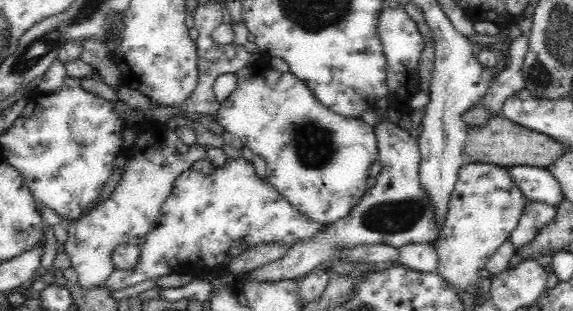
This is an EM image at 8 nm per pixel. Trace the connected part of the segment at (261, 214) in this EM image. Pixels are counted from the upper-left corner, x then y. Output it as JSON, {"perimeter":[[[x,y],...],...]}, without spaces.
{"perimeter":[[[244,158],[230,159],[222,167],[216,167],[213,175],[205,176],[197,170],[189,168],[184,171],[175,182],[171,195],[162,205],[157,224],[147,234],[146,240],[139,245],[141,259],[132,270],[115,270],[106,279],[105,288],[111,293],[137,285],[145,279],[161,277],[169,274],[189,274],[199,277],[213,272],[220,274],[226,270],[230,259],[238,257],[249,247],[260,243],[281,243],[287,248],[295,241],[313,237],[323,224],[307,220],[303,214],[295,212],[287,200],[279,197],[279,193],[266,180],[259,179],[253,164]]]}

